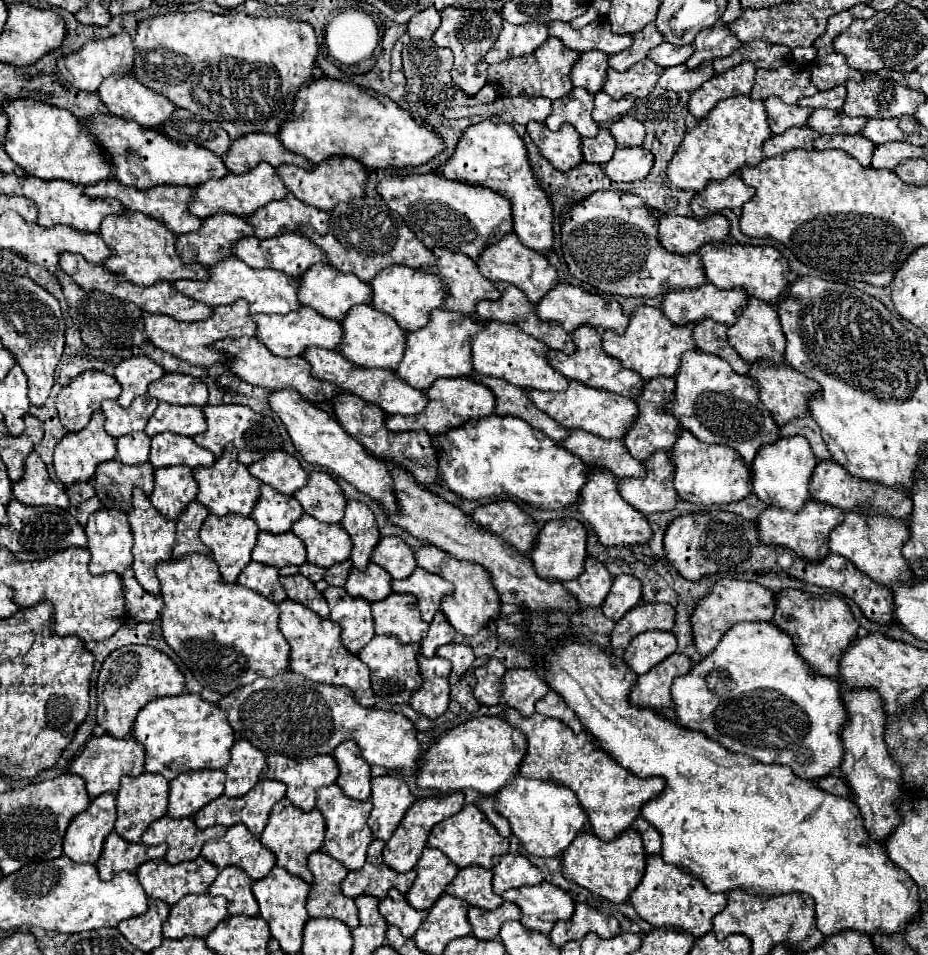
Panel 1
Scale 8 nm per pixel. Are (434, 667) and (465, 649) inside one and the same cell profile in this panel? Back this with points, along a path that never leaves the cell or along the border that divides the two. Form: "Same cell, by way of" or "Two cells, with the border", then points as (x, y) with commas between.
Two cells, with the border (436, 655), (440, 656), (441, 658), (447, 659), (448, 661), (451, 661), (452, 670), (449, 674), (449, 682), (451, 686)

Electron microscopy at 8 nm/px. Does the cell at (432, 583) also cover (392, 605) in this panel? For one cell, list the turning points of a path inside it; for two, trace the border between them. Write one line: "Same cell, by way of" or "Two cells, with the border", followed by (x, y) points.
Two cells, with the border (392, 592), (401, 594), (407, 593), (415, 596), (415, 598), (417, 599), (417, 606), (419, 607), (421, 613), (421, 618), (425, 622), (429, 623)

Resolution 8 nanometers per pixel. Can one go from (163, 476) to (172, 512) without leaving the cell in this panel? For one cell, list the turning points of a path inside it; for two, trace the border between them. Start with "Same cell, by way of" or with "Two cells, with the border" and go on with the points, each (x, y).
Same cell, by way of (175, 494)

